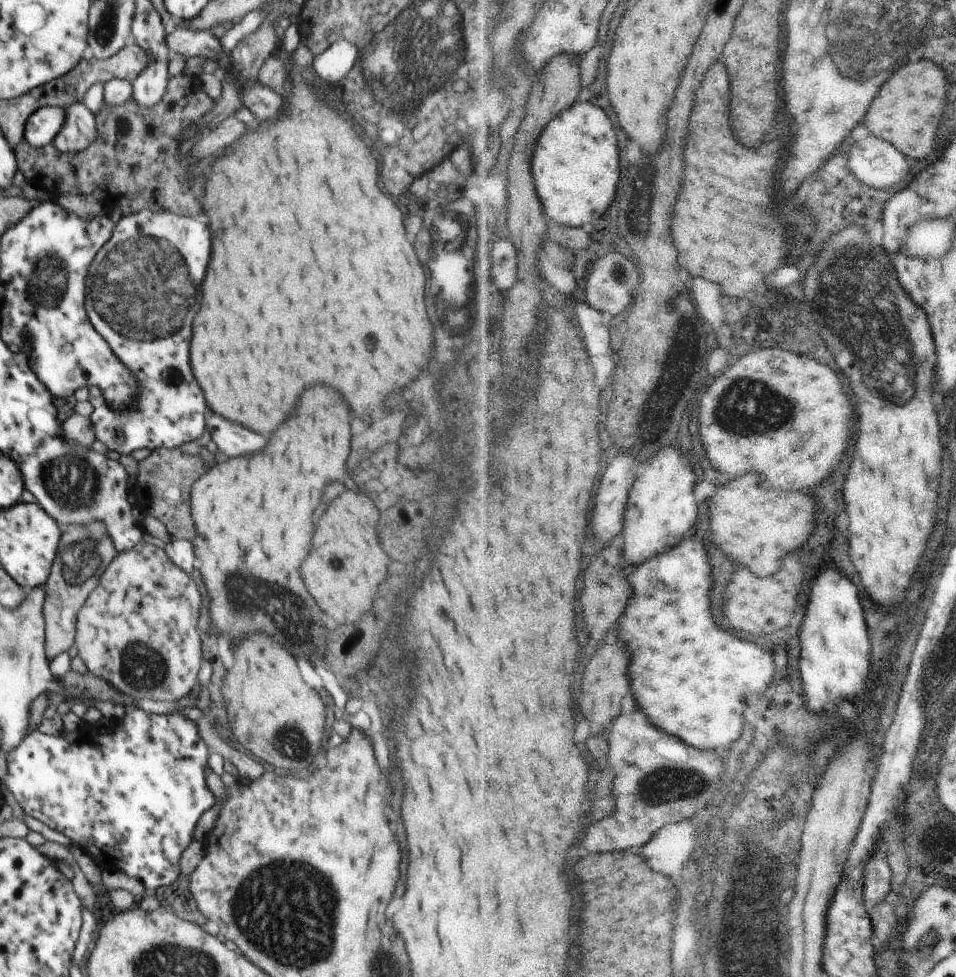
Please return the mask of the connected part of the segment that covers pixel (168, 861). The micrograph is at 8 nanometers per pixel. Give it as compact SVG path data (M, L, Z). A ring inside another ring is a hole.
M125 707L125 712L125 718L116 722L115 728L107 732L92 726L72 726L60 736L51 736L43 734L38 729L34 730L28 736L26 735L15 749L8 752L8 779L4 781L4 784L8 784L8 788L26 815L44 822L52 830L62 832L64 836L70 838L73 845L87 852L102 870L122 871L130 878L140 880L145 888L157 889L160 886L170 886L180 876L179 862L182 853L193 841L192 832L194 832L202 813L212 808L216 803L215 796L206 785L206 776L204 775L204 768L208 766L208 746L200 737L196 724L178 712L170 715L157 715L136 707Z

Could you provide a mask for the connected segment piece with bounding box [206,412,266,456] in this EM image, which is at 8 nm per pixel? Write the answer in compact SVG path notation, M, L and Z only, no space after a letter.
M214 412L206 422L206 430L226 456L252 454L266 444L266 440L260 434L254 434L252 430L246 430L236 422L230 422Z

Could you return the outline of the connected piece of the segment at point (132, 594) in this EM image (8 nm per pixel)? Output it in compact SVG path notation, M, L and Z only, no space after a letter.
M140 541L133 549L119 552L100 575L98 586L88 595L76 621L75 644L87 670L133 699L178 701L196 688L201 667L202 644L196 630L200 592L192 577L178 568L165 549Z

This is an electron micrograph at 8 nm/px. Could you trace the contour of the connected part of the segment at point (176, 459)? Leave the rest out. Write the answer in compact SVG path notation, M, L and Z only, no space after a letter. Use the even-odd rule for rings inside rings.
M154 449L149 457L139 462L138 482L148 488L150 515L165 524L172 539L194 540L195 522L191 517L191 486L208 470L199 456L183 453L178 449Z

